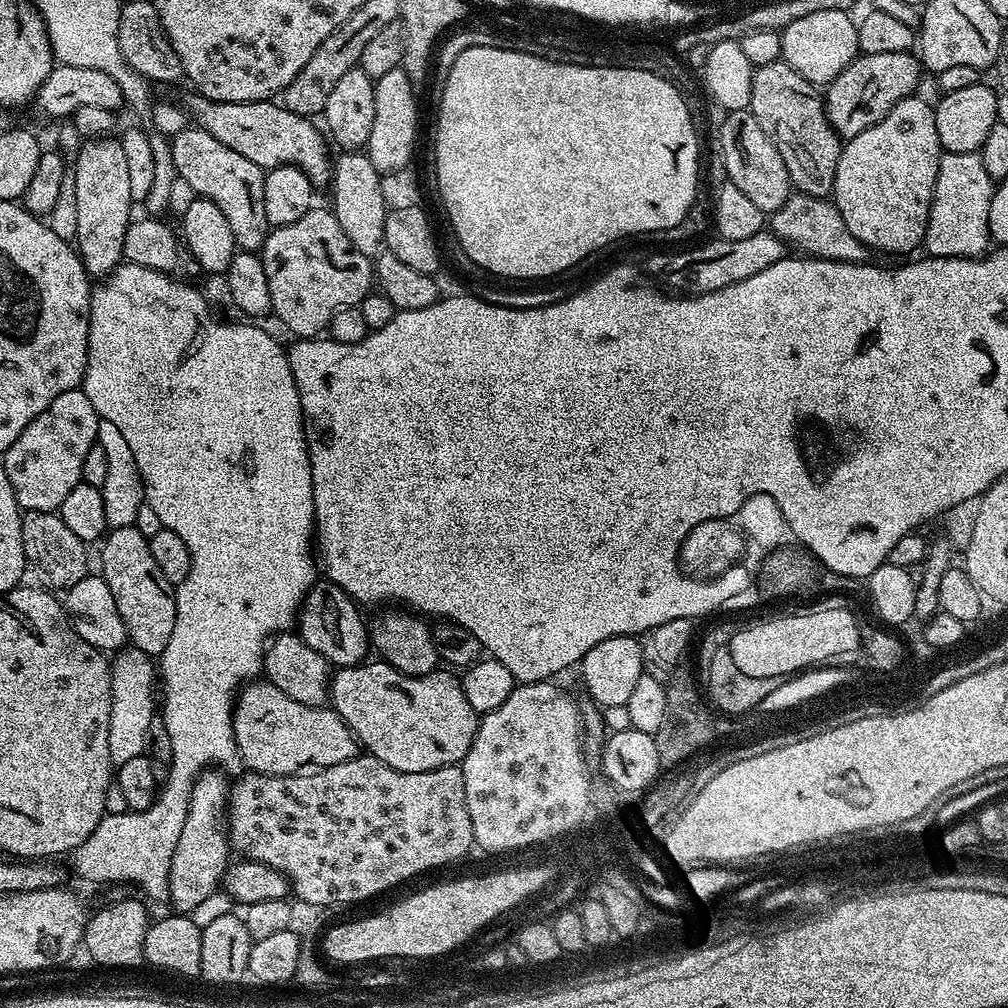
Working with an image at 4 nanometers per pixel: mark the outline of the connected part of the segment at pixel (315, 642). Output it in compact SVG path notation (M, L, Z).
M317 579L312 589L306 594L298 613L298 634L310 646L310 650L318 650L329 665L336 668L349 668L355 664L365 663L367 652L370 652L370 628L360 617L361 605L346 594L331 580Z

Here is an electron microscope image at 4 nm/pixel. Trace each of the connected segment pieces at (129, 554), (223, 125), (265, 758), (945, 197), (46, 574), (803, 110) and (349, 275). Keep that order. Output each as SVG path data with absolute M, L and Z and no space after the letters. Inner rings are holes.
M136 527L113 528L103 537L104 549L100 552L102 575L114 596L118 613L125 624L127 639L131 647L142 650L146 655L159 658L174 634L174 614L176 613L176 594L174 585L166 582L162 569L154 563L150 555L148 537Z
M192 94L186 101L186 109L195 127L206 130L206 134L214 134L218 142L230 146L230 150L238 150L242 158L250 158L250 162L258 167L267 170L292 164L308 175L313 189L327 189L331 185L334 156L328 153L329 141L325 133L319 127L316 129L309 117L294 114L283 103L255 100L253 104L235 104L211 101L202 95Z
M249 682L240 689L232 709L232 725L236 751L249 772L294 776L308 769L338 766L338 762L358 755L356 736L331 707L306 706L267 682Z
M944 152L938 162L923 251L929 256L942 258L983 257L990 248L988 223L993 191L994 182L990 174L986 174L979 152Z
M28 511L22 518L24 559L35 585L45 591L64 592L89 575L87 541L72 533L59 513Z
M783 59L775 60L753 71L748 108L754 118L758 118L758 126L762 126L774 146L778 146L778 154L782 154L786 162L793 189L805 192L807 196L831 197L842 138L828 121L824 97L817 85L802 78L802 74L784 63Z
M313 206L298 218L298 222L273 227L262 249L266 282L270 282L271 315L277 316L296 338L319 337L338 310L359 306L374 288L373 261L362 254L362 250L354 250L354 246L350 246L350 238L346 238L342 226L338 226L336 213L324 208Z

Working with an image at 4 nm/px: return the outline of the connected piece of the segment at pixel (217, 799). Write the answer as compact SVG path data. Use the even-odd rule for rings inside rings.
M206 770L196 780L190 794L190 810L186 814L186 826L182 826L182 838L174 850L168 879L167 903L173 904L180 914L191 914L196 906L221 887L224 873L230 863L230 841L226 813L230 780L223 776L223 771Z

